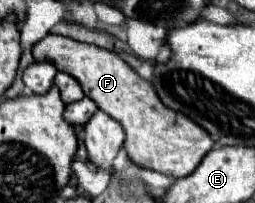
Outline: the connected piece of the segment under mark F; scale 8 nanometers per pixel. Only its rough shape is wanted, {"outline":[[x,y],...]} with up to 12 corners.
{"outline":[[48,34],[34,62],[72,74],[122,124],[130,160],[192,174],[214,138],[122,58]]}

